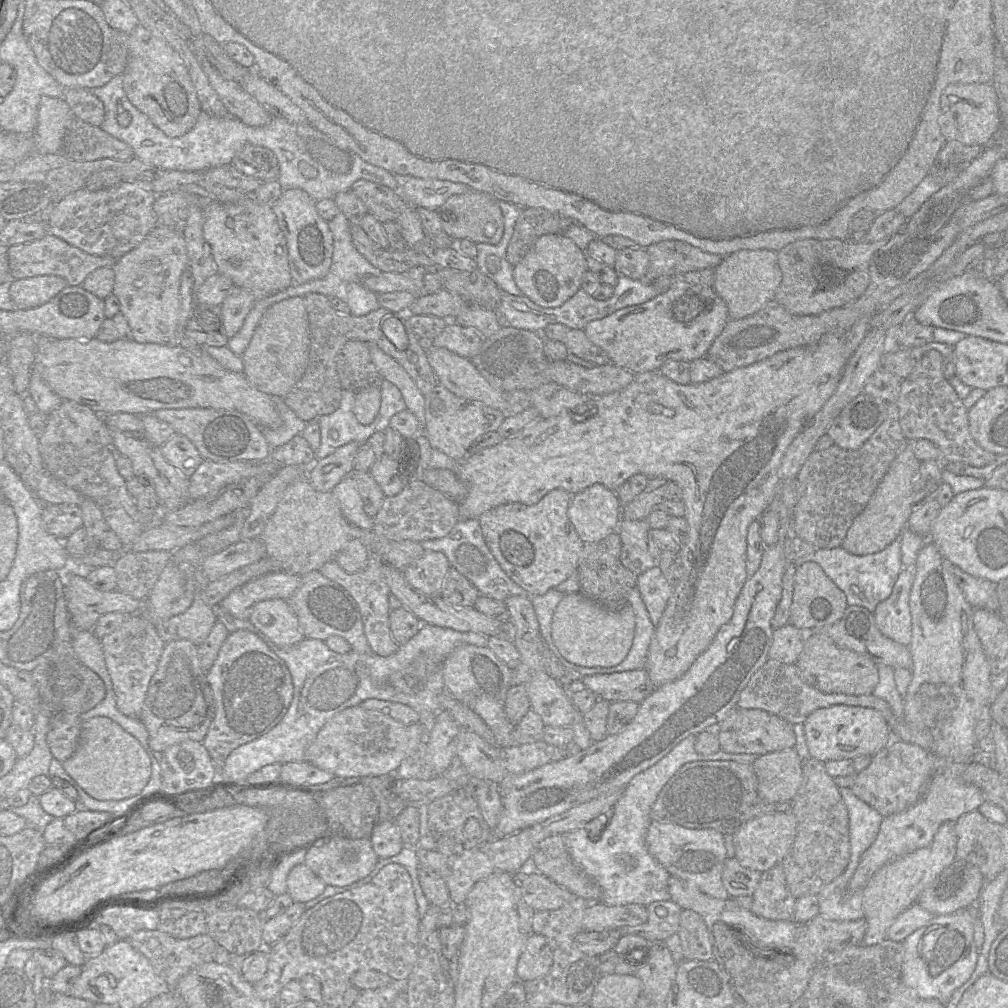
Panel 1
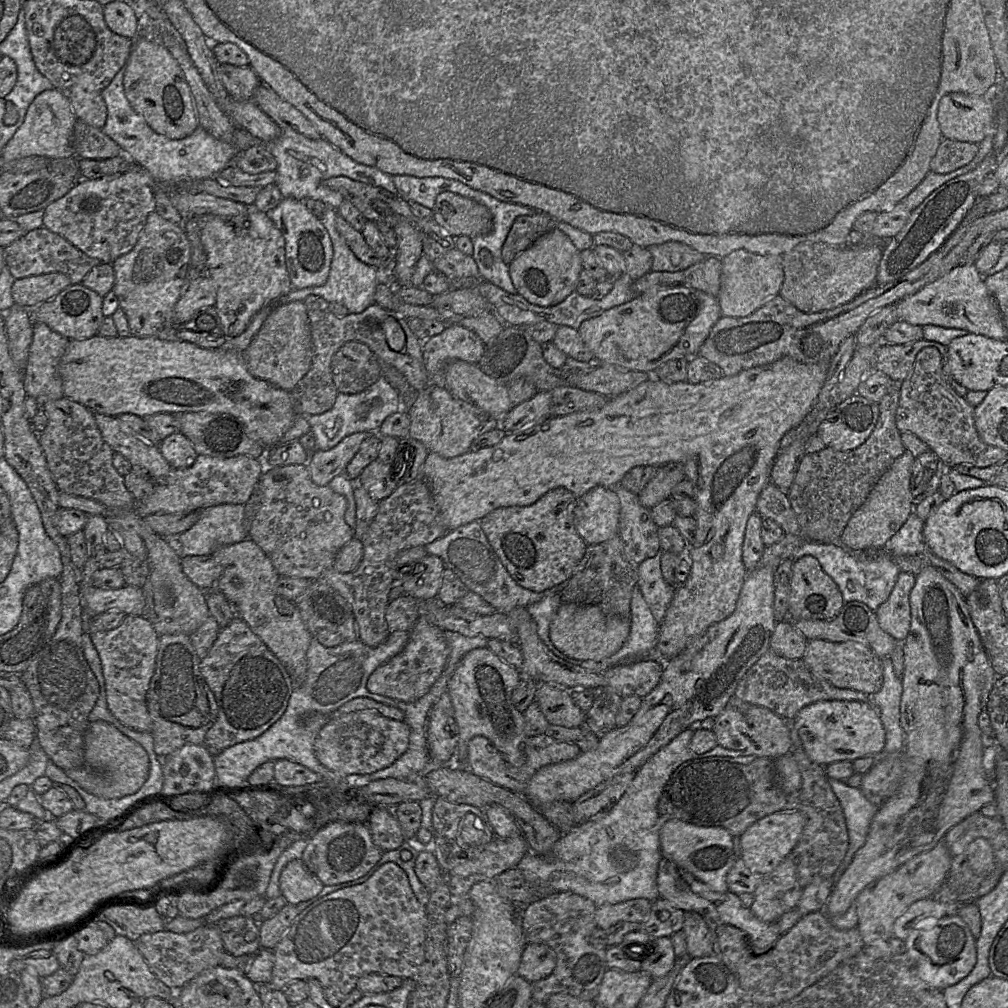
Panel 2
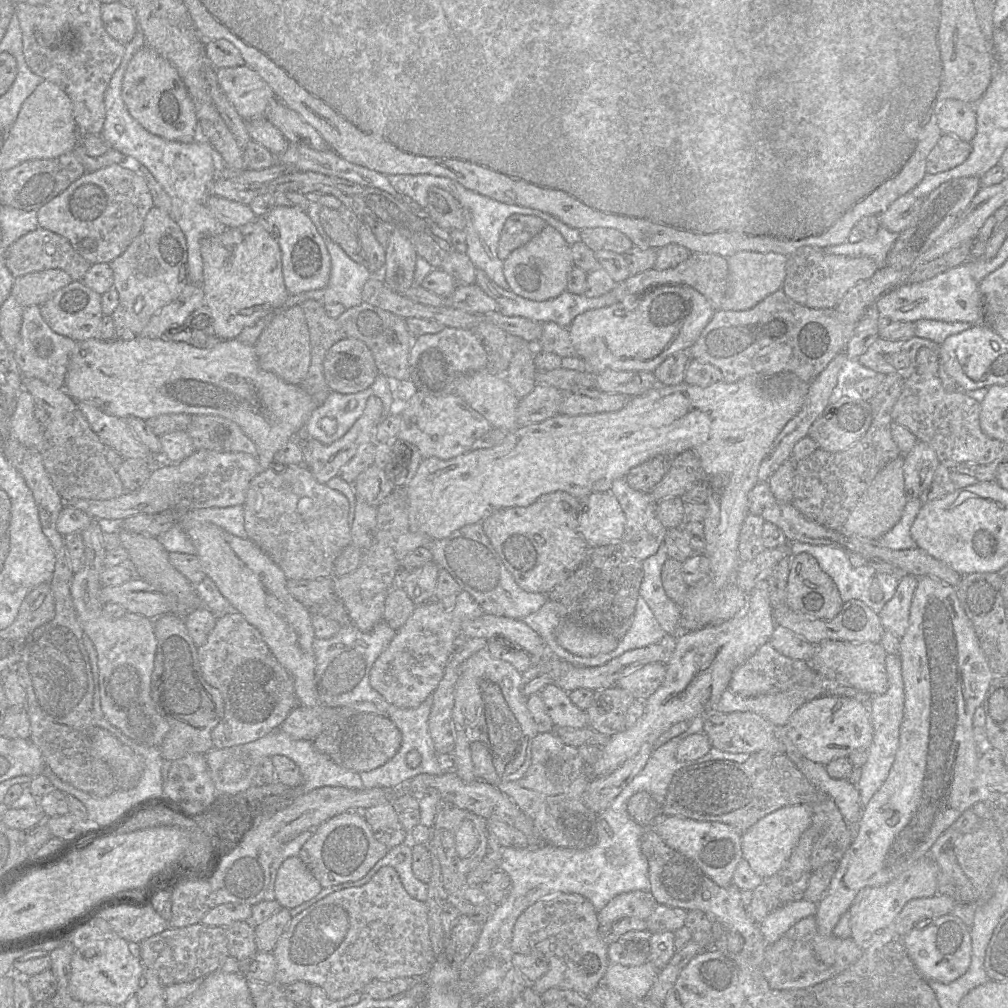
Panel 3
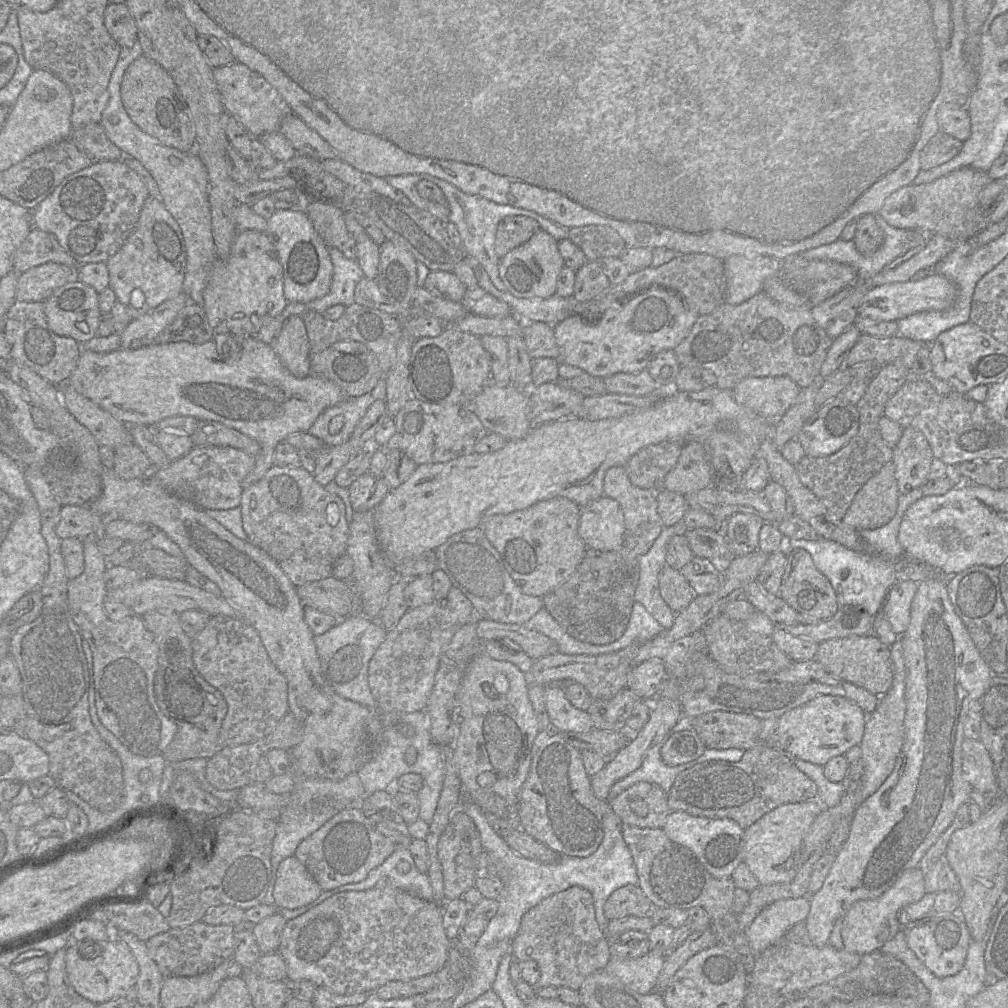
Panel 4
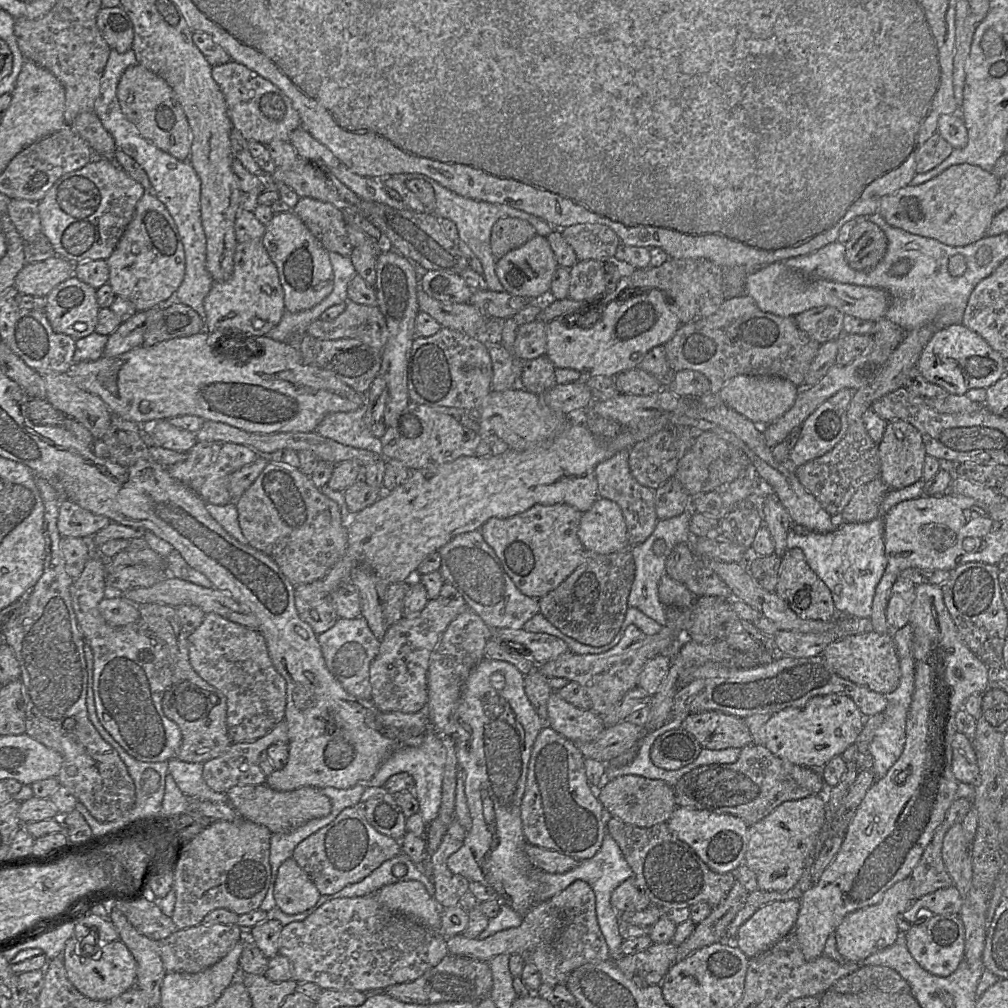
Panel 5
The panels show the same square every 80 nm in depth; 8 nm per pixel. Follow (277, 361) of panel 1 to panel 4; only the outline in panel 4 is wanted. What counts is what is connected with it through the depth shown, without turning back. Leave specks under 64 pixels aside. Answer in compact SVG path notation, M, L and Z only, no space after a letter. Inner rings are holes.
M290 316L270 345L293 376L305 378L311 374L310 344L303 316Z

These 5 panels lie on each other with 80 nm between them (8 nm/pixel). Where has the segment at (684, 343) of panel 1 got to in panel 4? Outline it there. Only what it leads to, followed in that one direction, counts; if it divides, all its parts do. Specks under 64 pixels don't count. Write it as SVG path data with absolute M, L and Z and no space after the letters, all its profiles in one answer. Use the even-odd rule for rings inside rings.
M649 287L613 303L600 318L587 319L573 314L556 324L554 336L559 348L559 362L578 367L589 375L603 379L616 373L639 373L646 370L657 353L674 350L689 334L698 317L678 294L663 287Z

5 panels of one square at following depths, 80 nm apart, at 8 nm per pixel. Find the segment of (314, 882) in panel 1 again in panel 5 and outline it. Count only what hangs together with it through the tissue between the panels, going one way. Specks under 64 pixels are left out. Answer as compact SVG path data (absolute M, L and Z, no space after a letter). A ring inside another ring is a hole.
M292 857L279 866L273 897L283 913L299 914L314 906L320 895L311 878Z

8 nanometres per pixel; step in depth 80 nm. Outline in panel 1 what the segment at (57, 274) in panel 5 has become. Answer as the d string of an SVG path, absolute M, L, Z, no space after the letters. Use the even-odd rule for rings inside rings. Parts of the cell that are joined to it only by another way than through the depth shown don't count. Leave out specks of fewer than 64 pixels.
M55 275L14 279L10 296L17 306L16 310L27 310L45 304L67 285L64 278Z

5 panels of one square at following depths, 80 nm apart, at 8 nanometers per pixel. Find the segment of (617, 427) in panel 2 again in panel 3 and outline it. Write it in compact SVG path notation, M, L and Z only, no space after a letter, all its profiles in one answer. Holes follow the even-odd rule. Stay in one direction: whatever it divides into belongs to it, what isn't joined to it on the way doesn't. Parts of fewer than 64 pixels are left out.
M750 375L734 383L719 381L704 388L696 385L688 385L684 382L675 386L657 385L640 396L632 397L627 405L625 405L621 410L615 412L578 416L556 414L542 422L517 427L515 430L506 434L502 443L492 448L470 450L467 453L449 460L441 460L436 457L423 459L414 477L405 487L409 499L410 525L415 525L419 531L428 535L431 540L440 540L448 537L452 532L466 525L481 523L485 517L499 509L509 507L527 507L533 504L540 496L547 493L564 491L578 500L581 500L594 492L610 491L614 480L626 477L631 468L642 464L648 459L658 455L670 455L675 457L686 450L692 450L700 459L700 484L704 487L707 493L707 500L705 503L707 504L708 511L702 523L704 526L704 535L706 540L706 547L703 554L709 561L709 574L696 585L689 587L685 602L681 606L680 631L694 631L710 624L729 620L743 611L747 604L747 594L743 592L735 583L735 574L740 564L738 553L739 534L741 526L746 516L749 514L748 493L759 482L758 470L762 460L769 453L775 438L782 431L787 422L800 411L810 386L810 383L800 380L797 376L791 377L791 388L785 396L781 398L767 398L763 395L760 389L759 379L761 376L762 375Z

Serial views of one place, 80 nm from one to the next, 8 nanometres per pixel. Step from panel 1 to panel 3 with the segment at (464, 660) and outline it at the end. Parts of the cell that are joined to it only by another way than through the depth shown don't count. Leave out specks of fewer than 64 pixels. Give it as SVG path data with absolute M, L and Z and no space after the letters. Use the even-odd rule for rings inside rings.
M486 648L474 653L463 663L454 689L452 719L455 726L455 743L448 758L448 770L453 770L463 781L477 780L470 753L470 745L475 741L486 746L502 781L518 780L529 768L532 740L539 732L527 708L527 698L521 693L520 684L521 673L509 662L492 657Z

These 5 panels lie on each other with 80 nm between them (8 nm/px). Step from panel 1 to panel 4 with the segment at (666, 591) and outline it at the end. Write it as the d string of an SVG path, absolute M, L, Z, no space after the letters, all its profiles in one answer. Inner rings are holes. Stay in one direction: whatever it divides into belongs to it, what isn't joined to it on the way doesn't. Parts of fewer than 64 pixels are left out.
M683 519L675 525L664 526L650 550L637 557L639 578L634 600L640 602L664 629L673 625L676 613L660 594L659 572L666 564L668 541L675 535L684 535L686 531Z

